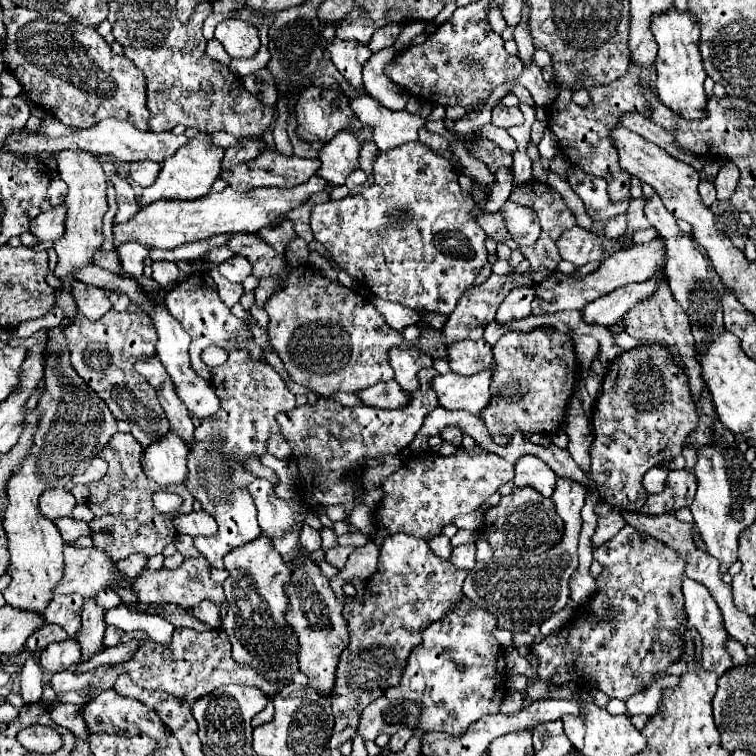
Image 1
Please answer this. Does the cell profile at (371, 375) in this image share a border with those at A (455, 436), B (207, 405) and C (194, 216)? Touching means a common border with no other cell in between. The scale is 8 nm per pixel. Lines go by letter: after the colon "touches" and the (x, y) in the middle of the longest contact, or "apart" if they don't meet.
A: apart
B: apart
C: touches (243, 232)

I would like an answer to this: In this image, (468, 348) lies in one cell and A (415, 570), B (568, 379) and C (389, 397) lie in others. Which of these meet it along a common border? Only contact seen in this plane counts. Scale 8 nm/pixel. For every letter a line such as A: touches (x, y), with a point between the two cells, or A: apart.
A: apart
B: touches (493, 353)
C: apart

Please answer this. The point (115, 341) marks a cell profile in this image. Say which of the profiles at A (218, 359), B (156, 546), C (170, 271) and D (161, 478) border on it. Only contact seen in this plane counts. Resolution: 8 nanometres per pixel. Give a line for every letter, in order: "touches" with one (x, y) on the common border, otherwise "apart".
A: apart
B: touches (136, 440)
C: apart
D: touches (158, 440)

